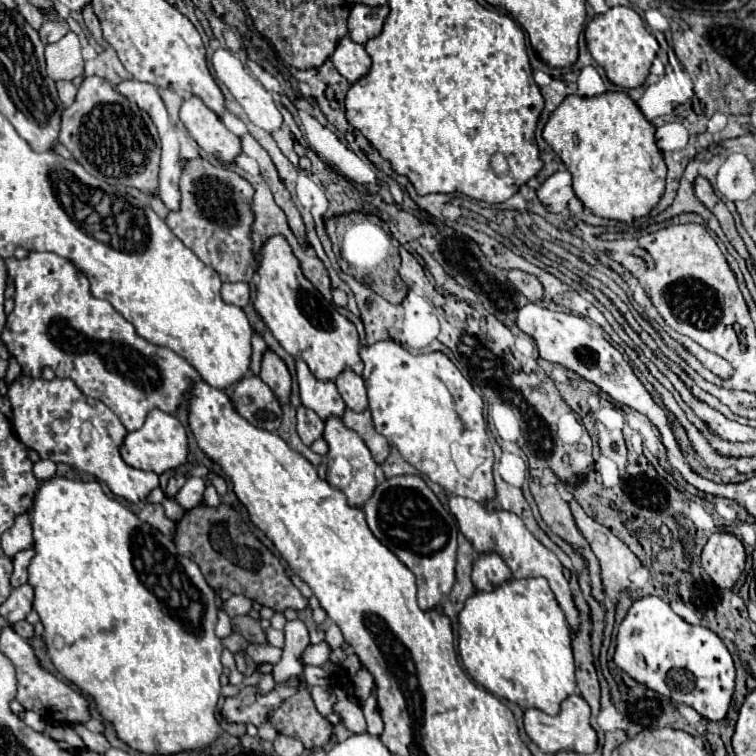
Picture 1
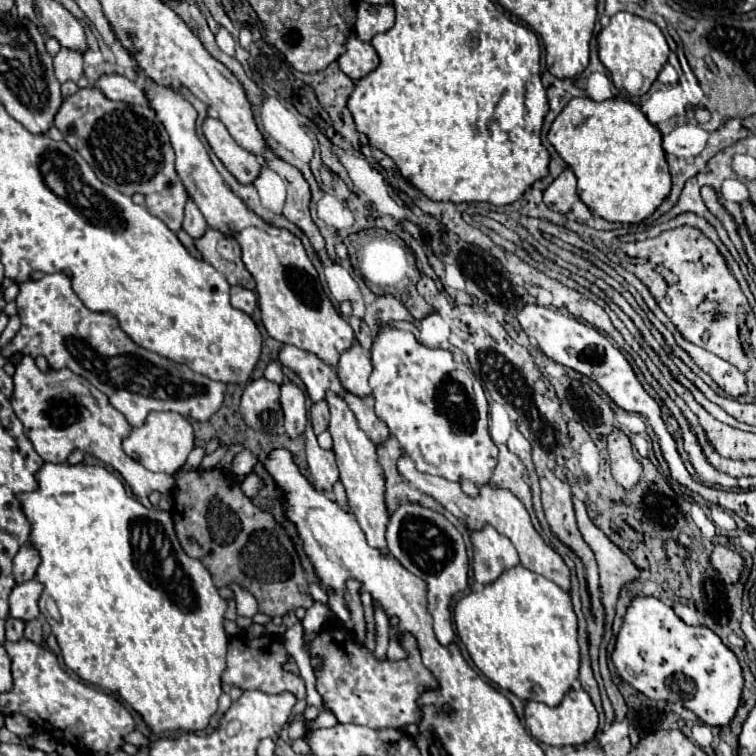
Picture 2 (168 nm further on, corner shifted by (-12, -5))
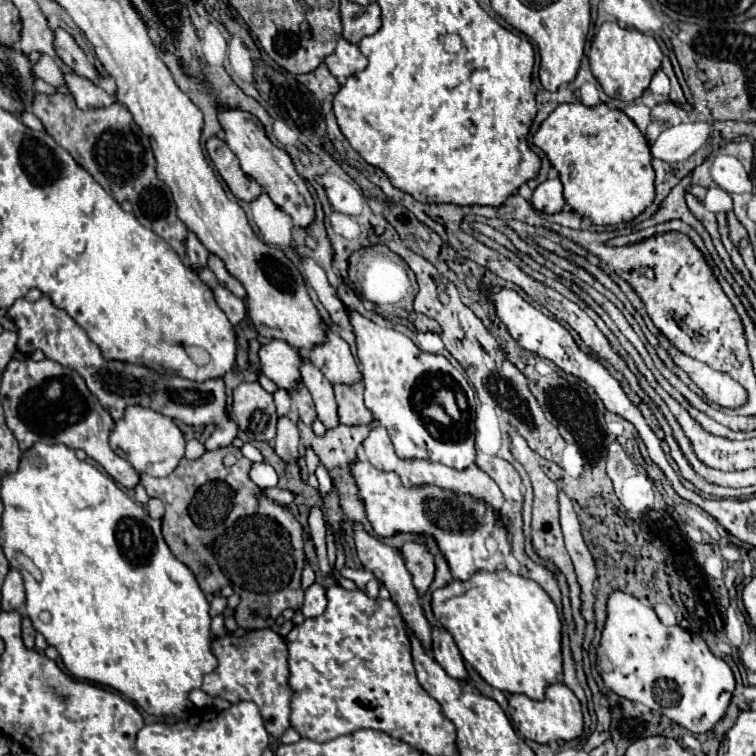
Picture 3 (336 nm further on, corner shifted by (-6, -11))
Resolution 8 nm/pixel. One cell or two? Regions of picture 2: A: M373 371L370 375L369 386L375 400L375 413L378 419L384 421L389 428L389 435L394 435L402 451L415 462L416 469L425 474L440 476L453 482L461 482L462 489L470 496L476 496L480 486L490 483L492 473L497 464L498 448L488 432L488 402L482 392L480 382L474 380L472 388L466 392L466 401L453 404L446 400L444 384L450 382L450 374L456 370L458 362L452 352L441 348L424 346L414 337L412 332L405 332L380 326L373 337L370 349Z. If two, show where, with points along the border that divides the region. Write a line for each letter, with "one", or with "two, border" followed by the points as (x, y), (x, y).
A: one

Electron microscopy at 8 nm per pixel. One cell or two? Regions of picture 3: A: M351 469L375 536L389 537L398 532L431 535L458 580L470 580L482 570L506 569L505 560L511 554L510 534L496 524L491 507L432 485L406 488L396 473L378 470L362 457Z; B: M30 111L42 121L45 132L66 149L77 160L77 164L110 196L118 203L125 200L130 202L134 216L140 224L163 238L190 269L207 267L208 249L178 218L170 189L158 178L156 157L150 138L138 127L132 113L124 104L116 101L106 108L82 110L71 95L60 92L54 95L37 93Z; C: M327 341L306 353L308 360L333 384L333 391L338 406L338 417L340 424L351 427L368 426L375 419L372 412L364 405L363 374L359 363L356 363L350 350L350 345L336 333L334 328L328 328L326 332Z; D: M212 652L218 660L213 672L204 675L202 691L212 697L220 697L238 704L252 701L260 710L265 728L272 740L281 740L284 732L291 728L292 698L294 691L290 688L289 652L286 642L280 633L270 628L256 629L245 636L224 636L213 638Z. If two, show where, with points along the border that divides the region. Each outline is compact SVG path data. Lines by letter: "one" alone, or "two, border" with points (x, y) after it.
A: one
B: two, border (189, 231), (184, 240), (185, 260)
C: two, border (362, 381), (350, 384), (335, 383), (333, 385)
D: one

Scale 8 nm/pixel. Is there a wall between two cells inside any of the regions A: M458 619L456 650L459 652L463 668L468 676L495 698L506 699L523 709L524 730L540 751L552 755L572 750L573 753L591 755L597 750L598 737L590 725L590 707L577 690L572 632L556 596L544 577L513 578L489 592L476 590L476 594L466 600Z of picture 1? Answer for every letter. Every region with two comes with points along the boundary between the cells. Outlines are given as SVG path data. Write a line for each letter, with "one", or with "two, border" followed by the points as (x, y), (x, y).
A: two, border (577, 692), (570, 694), (554, 715), (538, 708), (523, 710)

